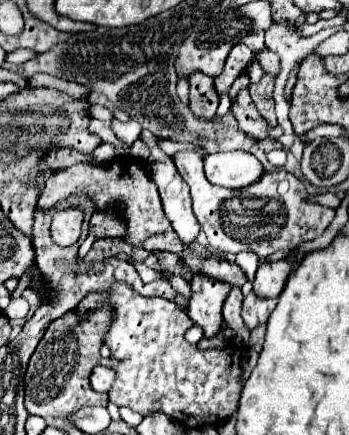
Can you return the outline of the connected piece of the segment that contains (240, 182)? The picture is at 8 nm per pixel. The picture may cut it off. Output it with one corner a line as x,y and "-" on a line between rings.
214,153
204,157
204,173
212,185
242,189
264,173
260,161
250,153

